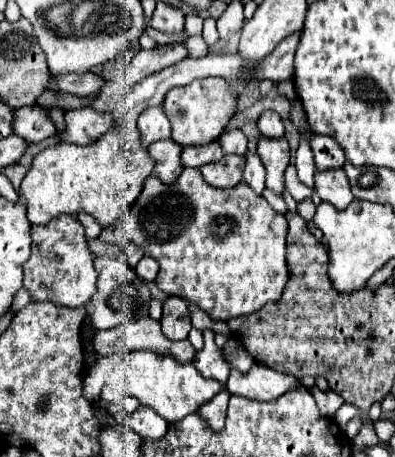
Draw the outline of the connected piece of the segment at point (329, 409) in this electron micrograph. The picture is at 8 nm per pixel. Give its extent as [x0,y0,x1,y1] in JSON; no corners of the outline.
[309,387,343,417]

